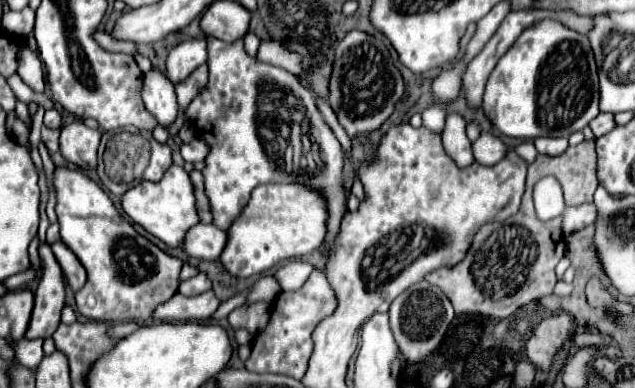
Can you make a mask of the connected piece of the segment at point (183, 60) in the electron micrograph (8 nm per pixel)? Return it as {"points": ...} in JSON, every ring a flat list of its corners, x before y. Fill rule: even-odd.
{"points":[[203,37,183,41,169,51,169,57,165,61,165,75,173,85,177,85,205,61,207,61,207,43]]}

